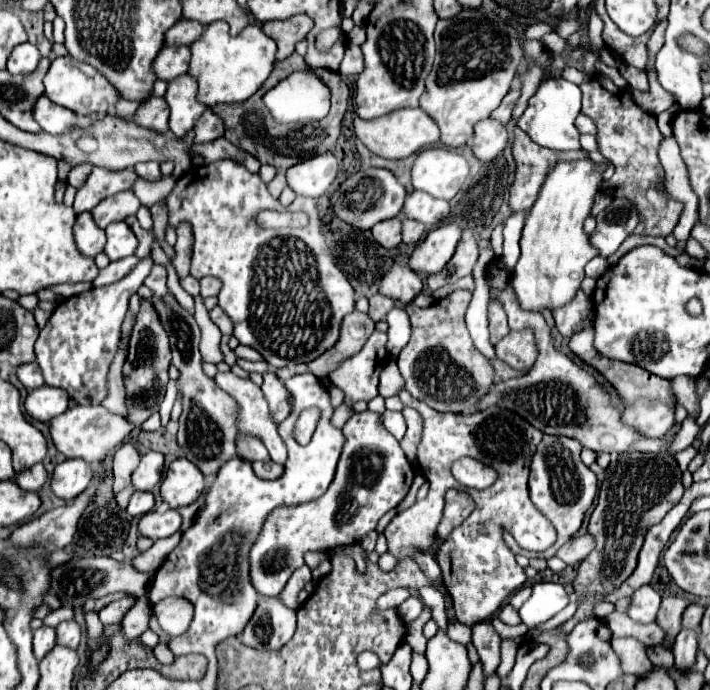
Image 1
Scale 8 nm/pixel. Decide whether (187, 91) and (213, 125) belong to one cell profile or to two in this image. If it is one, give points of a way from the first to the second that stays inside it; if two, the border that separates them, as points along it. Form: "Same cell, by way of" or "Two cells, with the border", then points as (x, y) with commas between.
Two cells, with the border (194, 129), (195, 124), (198, 122), (198, 119), (201, 118), (201, 116), (209, 108)

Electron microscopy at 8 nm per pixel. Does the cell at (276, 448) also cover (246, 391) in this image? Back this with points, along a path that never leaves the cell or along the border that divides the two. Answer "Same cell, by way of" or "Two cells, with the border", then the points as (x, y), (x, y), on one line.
Same cell, by way of (244, 401)

